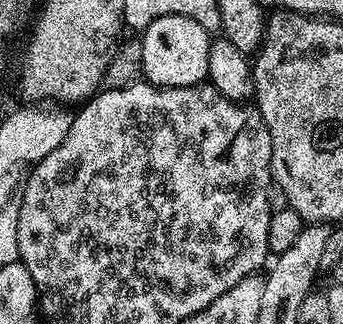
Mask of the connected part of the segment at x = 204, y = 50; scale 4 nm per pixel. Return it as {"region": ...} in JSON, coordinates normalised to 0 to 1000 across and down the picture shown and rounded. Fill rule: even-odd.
{"region":[[[469,49],[411,105],[417,235],[446,265],[574,265],[603,241],[618,108],[551,49]]]}

